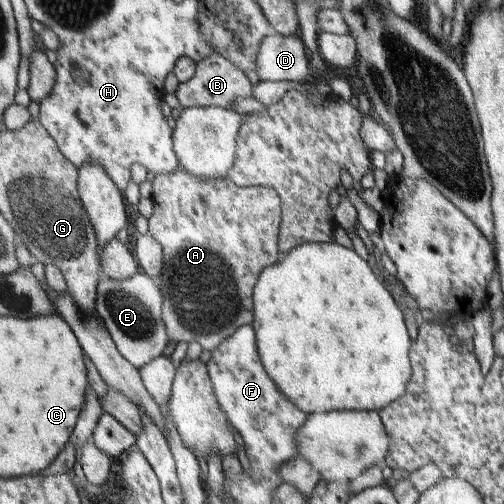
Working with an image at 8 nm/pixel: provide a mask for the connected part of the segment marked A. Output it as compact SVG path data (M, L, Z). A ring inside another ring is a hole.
M179 164L174 173L161 173L154 177L151 200L155 207L149 218L149 234L162 244L167 260L171 260L171 264L167 264L167 276L163 274L157 280L164 292L164 321L168 335L175 344L178 341L196 341L203 349L212 351L242 325L253 324L254 288L262 272L277 264L282 257L278 248L283 222L282 198L278 190L271 186L242 187L229 178L198 181Z

